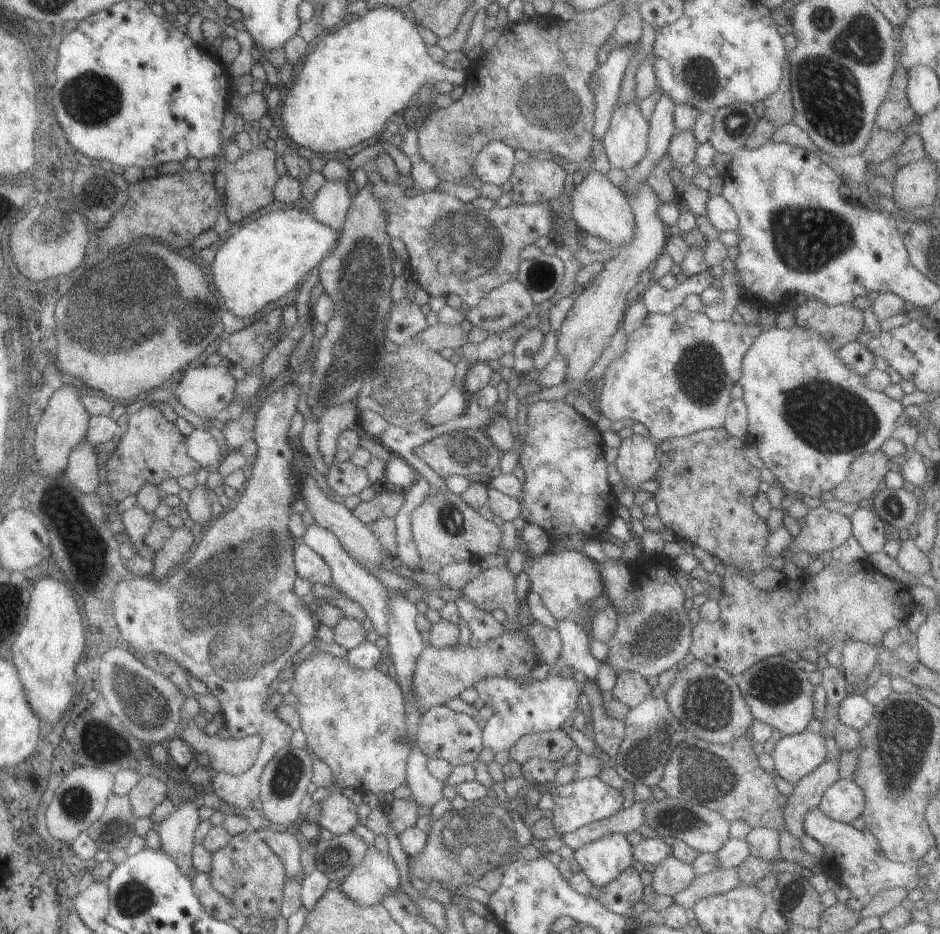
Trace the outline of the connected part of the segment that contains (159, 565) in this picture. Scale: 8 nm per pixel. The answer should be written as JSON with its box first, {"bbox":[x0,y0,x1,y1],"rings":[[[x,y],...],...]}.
{"bbox":[150,525,193,580],"rings":[[[183,525],[173,528],[161,548],[155,551],[155,556],[152,559],[153,570],[151,570],[150,576],[157,580],[168,576],[177,565],[183,562],[185,554],[189,552],[189,548],[192,548],[193,540],[188,528],[184,528]]]}

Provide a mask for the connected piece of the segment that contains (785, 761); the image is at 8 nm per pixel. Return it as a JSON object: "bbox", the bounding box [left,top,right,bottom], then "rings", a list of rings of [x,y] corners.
{"bbox":[769,730,827,785],"rings":[[[801,730],[796,734],[781,735],[769,754],[776,780],[795,785],[827,758],[826,752],[824,738],[819,732]]]}

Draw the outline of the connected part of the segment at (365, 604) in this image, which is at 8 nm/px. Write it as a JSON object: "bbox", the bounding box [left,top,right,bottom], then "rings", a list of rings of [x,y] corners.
{"bbox":[301,522,387,637],"rings":[[[317,522],[307,526],[305,528],[305,534],[301,538],[301,543],[311,548],[324,562],[330,571],[330,584],[340,591],[345,598],[356,602],[363,610],[365,615],[369,618],[373,630],[377,637],[386,637],[387,628],[387,592],[385,592],[385,587],[377,580],[377,577],[369,574],[366,569],[360,567],[357,562],[353,561],[342,549],[337,541],[337,538],[321,528]]]}

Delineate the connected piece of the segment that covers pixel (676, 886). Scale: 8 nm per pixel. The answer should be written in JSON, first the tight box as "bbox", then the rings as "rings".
{"bbox":[650,855,695,897],"rings":[[[671,855],[650,871],[653,894],[670,897],[689,886],[695,876],[691,864],[680,862]]]}

